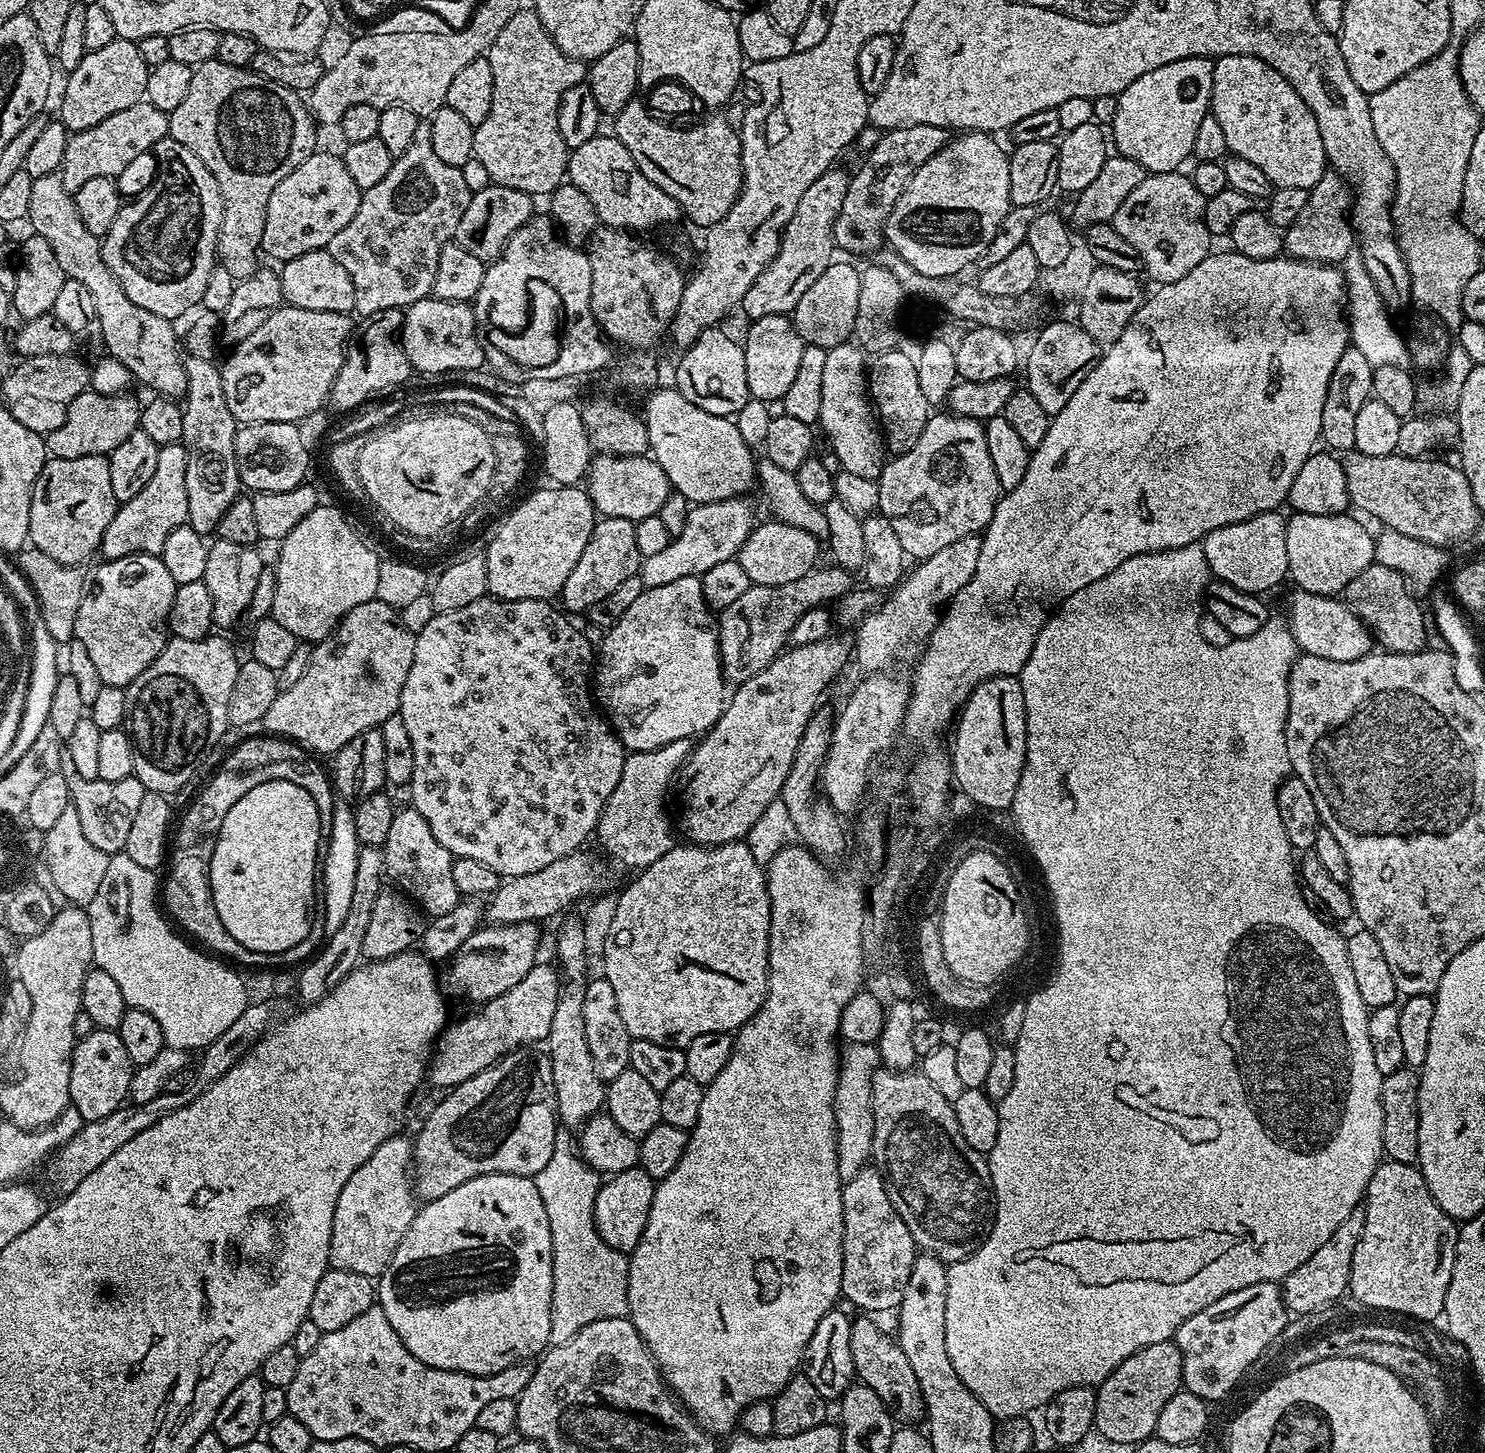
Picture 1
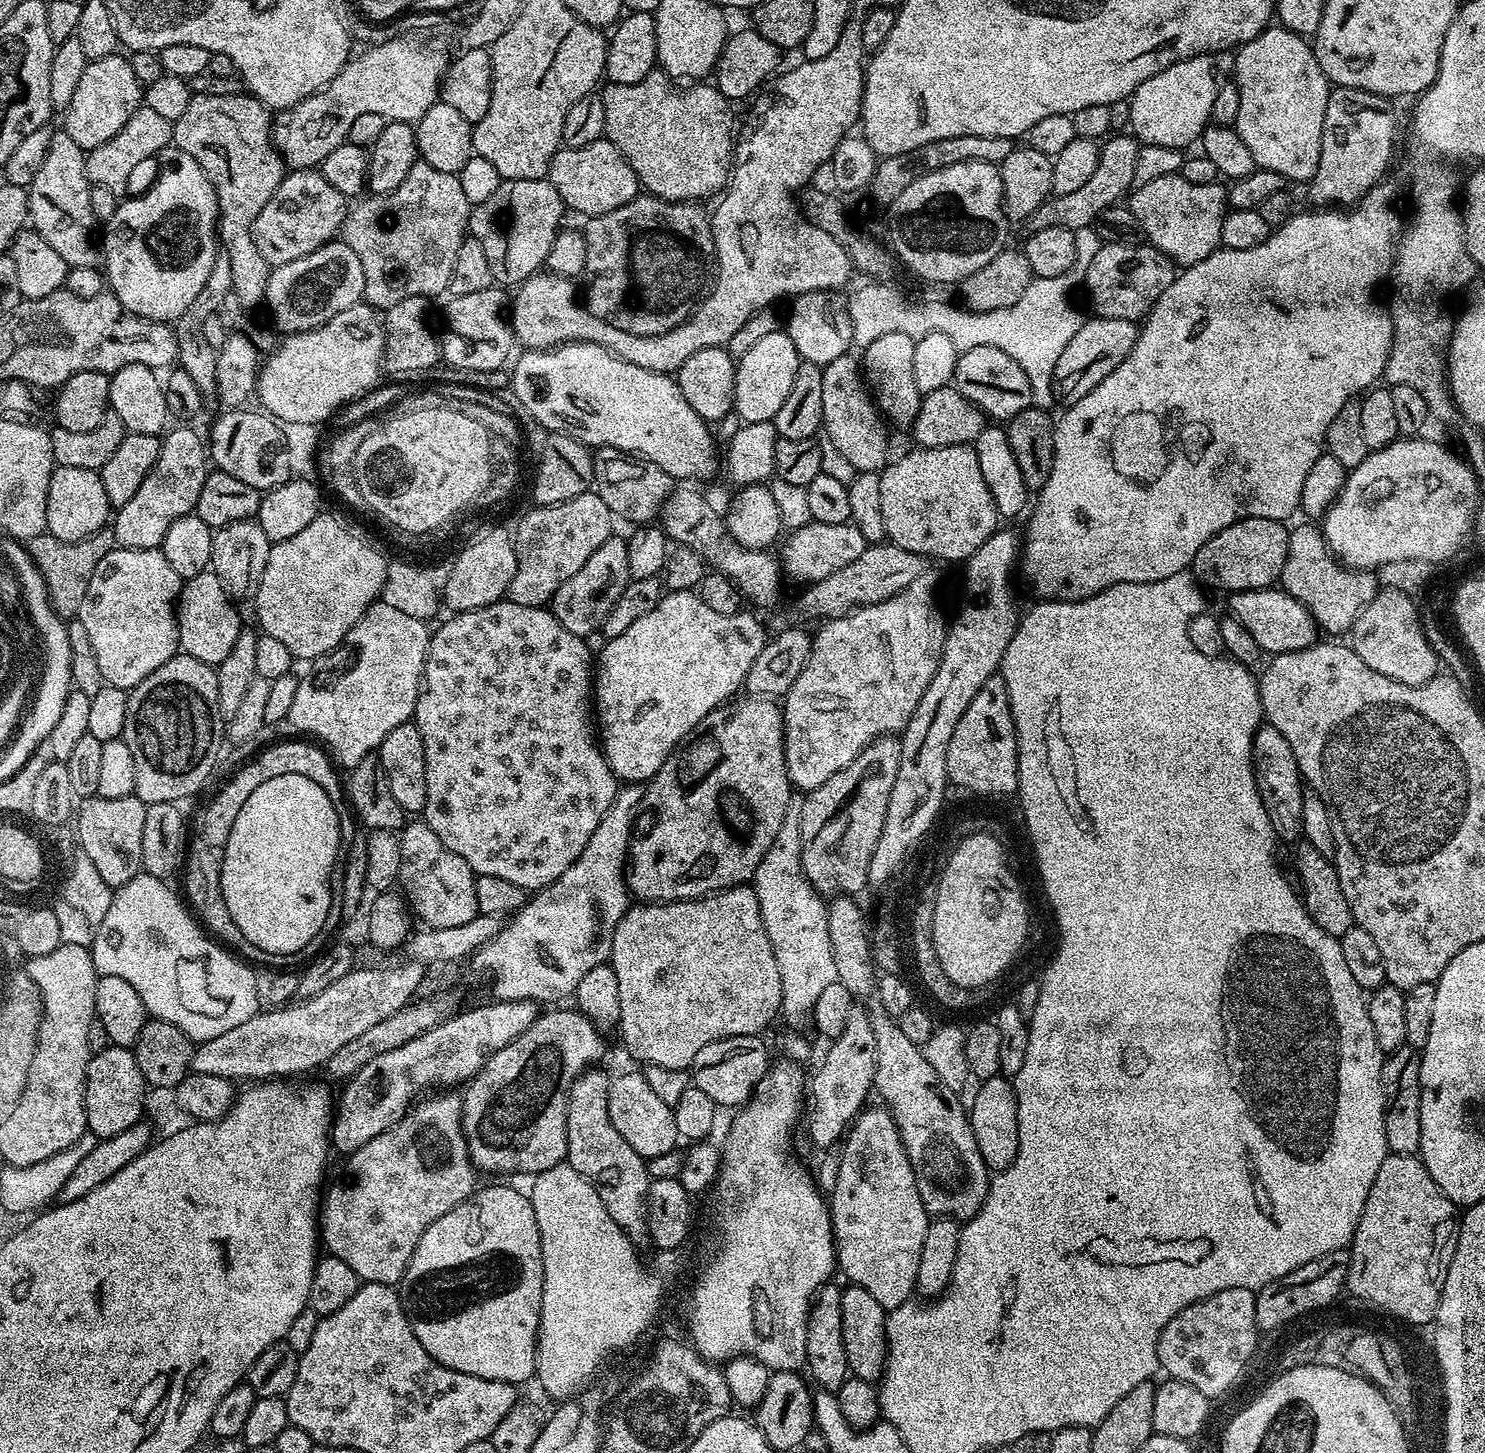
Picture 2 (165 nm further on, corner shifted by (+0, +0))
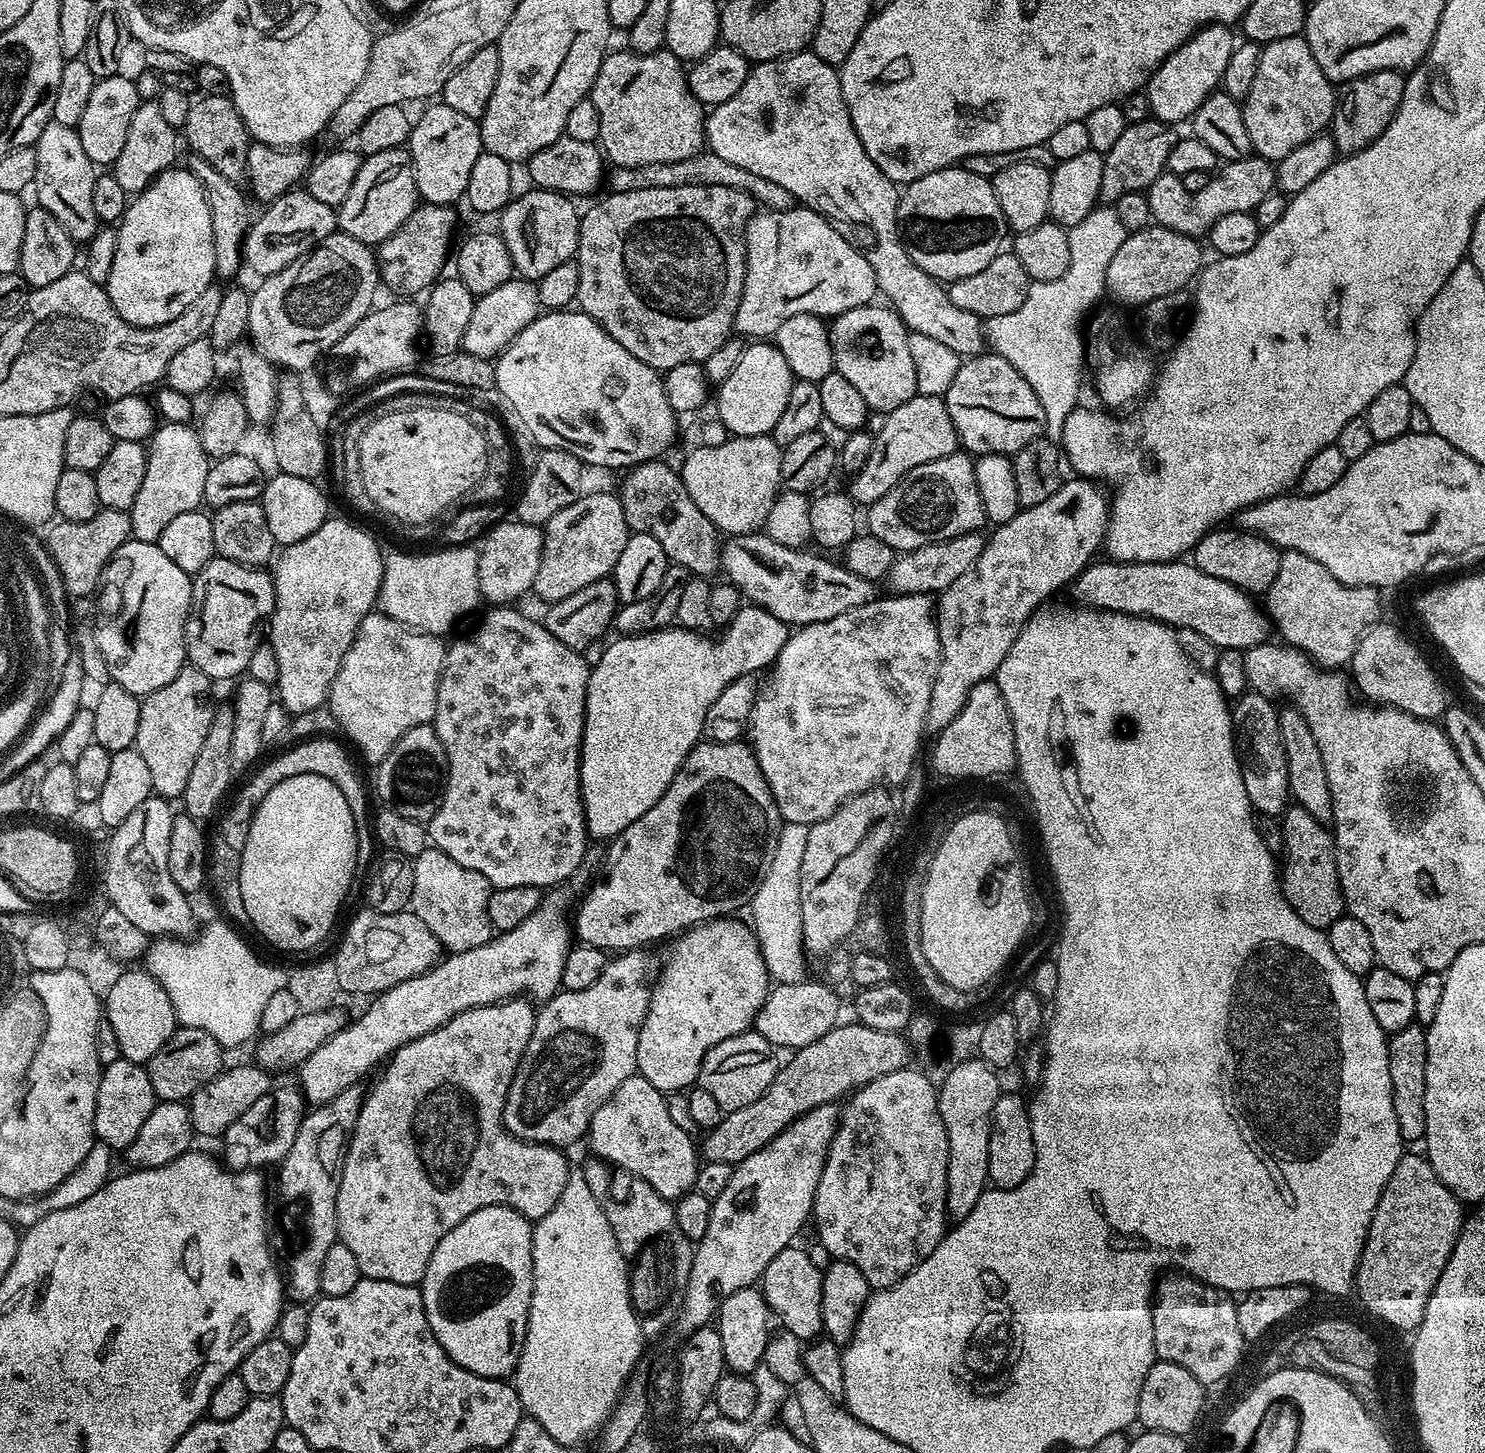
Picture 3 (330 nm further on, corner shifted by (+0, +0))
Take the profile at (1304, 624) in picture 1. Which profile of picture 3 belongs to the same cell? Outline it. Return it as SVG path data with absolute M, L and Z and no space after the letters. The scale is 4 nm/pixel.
M1093 562L1088 565L1087 569L1080 573L1079 577L1072 581L1070 585L1070 592L1076 595L1075 603L1080 606L1095 606L1095 609L1100 612L1122 612L1125 614L1143 614L1147 620L1158 620L1166 622L1168 627L1175 630L1177 628L1193 628L1198 630L1198 634L1206 634L1210 638L1210 642L1214 642L1216 647L1221 648L1238 648L1247 650L1254 647L1255 644L1265 643L1266 637L1264 636L1270 632L1270 624L1266 619L1266 612L1263 607L1260 608L1255 604L1253 597L1247 592L1243 592L1240 588L1232 587L1230 582L1222 582L1215 580L1210 574L1200 571L1192 562L1169 562L1166 564L1122 564L1119 562L1107 562L1108 564L1099 564Z

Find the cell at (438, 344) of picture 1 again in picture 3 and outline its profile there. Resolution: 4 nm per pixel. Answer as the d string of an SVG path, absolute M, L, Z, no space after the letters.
M513 278L498 286L498 290L490 290L490 294L477 296L474 314L470 314L470 322L466 325L463 351L489 361L499 356L519 332L541 315L536 286L537 281Z

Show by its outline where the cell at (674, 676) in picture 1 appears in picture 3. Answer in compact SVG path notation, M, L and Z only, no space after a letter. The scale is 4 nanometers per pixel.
M755 606L740 607L716 642L691 628L668 627L612 640L598 665L592 666L588 673L584 737L580 747L580 793L588 835L593 841L610 842L622 834L630 822L638 822L638 818L666 794L690 750L701 743L706 714L710 706L714 706L714 698L740 676L763 673L775 664L790 635L789 625Z

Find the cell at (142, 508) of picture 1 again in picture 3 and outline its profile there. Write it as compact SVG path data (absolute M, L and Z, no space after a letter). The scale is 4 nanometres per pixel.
M188 422L161 423L146 447L146 478L142 478L142 487L138 489L138 498L134 498L130 513L131 539L154 544L159 541L162 530L166 530L166 525L178 518L178 514L195 512L204 504L210 457L206 450L202 450L199 431Z

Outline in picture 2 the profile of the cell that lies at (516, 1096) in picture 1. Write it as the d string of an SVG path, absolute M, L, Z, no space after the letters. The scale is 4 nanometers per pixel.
M578 1010L571 1011L541 1011L530 1030L498 1050L467 1081L460 1125L472 1165L481 1173L535 1174L567 1161L568 1092L585 1071L584 1064L599 1065L604 1056L601 1029Z

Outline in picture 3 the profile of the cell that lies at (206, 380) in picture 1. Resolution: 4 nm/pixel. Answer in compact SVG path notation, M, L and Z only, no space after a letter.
M195 154L189 155L189 157L186 167L189 172L194 174L194 178L198 178L198 182L206 194L206 206L210 206L210 234L214 250L214 270L219 279L228 280L231 276L238 275L240 268L242 269L244 237L247 236L250 227L250 215L248 216L250 200L237 181L226 178L226 174L220 173L219 170L214 170L214 166L210 166L210 162L206 162L206 158Z

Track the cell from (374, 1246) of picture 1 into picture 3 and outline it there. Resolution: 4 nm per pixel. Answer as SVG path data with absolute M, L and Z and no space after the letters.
M528 998L502 1000L499 1004L487 1004L481 1008L466 1010L450 1018L450 1022L438 1026L438 1030L417 1040L411 1040L409 1044L392 1053L383 1065L384 1073L373 1082L372 1089L369 1087L365 1091L358 1122L348 1143L348 1153L344 1155L342 1178L336 1199L336 1234L339 1243L346 1245L354 1254L361 1277L382 1282L419 1285L420 1279L426 1274L426 1266L430 1266L430 1254L434 1254L434 1246L438 1246L438 1242L442 1242L445 1234L454 1230L454 1226L458 1226L462 1218L470 1218L474 1210L482 1210L486 1206L510 1206L518 1210L518 1214L535 1222L550 1214L558 1198L562 1198L562 1190L566 1190L570 1171L568 1160L564 1157L565 1153L549 1144L520 1140L517 1136L509 1134L508 1127L504 1124L504 1103L514 1074L520 1065L520 1059L524 1057L526 1046L534 1034L536 1014L537 1009L533 1001Z

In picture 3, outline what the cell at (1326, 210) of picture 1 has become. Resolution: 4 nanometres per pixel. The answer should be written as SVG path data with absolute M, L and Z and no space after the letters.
M1382 70L1359 76L1353 80L1345 80L1339 85L1336 97L1336 112L1332 116L1330 135L1336 143L1336 151L1340 154L1357 152L1370 146L1390 126L1394 114L1400 105L1404 93L1406 76L1403 72Z

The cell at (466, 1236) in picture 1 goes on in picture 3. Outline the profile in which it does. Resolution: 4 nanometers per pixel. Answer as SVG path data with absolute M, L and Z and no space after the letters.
M486 1206L482 1210L474 1210L474 1214L470 1214L470 1218L462 1218L462 1222L458 1222L458 1226L454 1226L454 1230L446 1233L442 1238L442 1242L438 1242L438 1246L434 1246L434 1254L430 1254L430 1266L426 1266L426 1274L420 1279L418 1287L422 1294L422 1306L426 1318L430 1322L430 1330L434 1330L434 1338L438 1338L442 1350L446 1350L446 1354L454 1363L479 1376L498 1380L511 1377L515 1373L516 1363L528 1333L530 1298L534 1290L534 1266L532 1265L533 1227L533 1221L526 1219L522 1214L518 1214L518 1210L514 1210L510 1206Z

